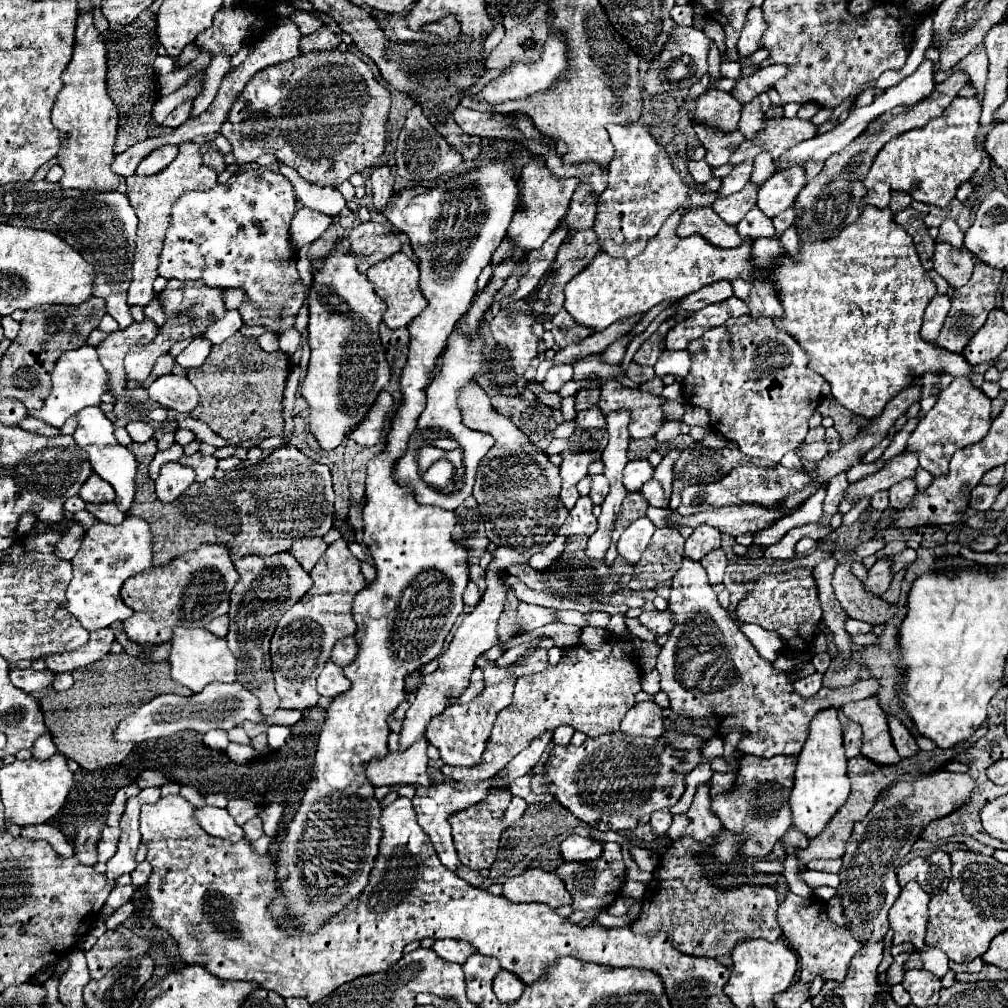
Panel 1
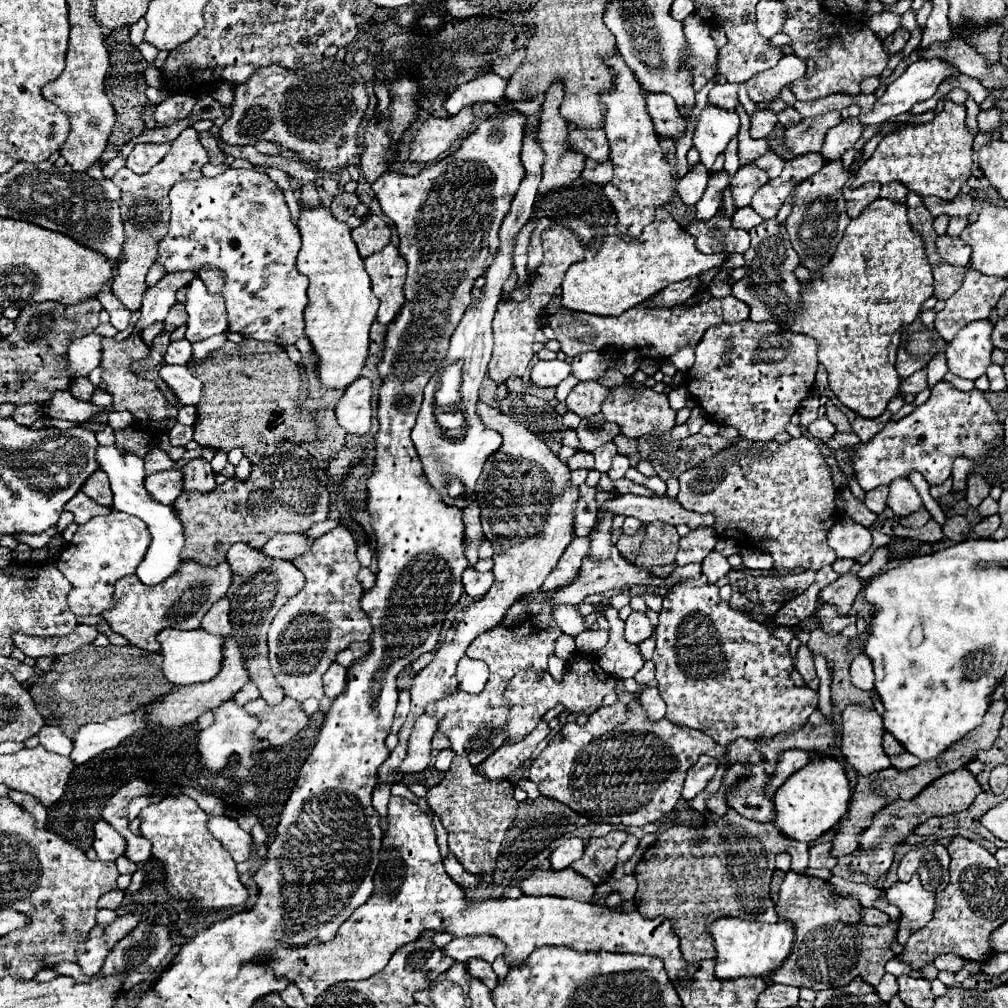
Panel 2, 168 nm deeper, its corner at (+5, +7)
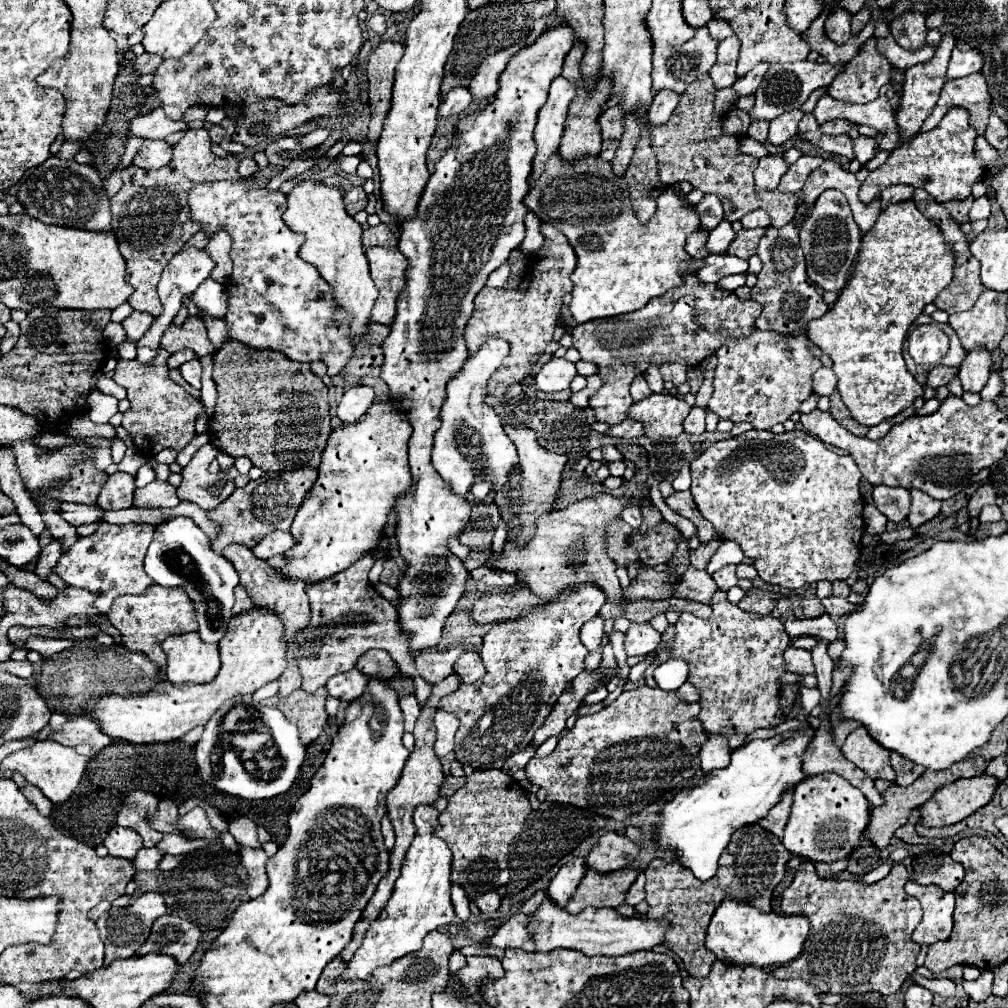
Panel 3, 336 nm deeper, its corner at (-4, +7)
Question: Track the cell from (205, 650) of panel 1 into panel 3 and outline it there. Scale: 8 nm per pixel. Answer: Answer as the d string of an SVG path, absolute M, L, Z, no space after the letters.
M198 632L168 636L162 650L166 654L166 678L174 684L210 682L220 670L218 646L204 644Z

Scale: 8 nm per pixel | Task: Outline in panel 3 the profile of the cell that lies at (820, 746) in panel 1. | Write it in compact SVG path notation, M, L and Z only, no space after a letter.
M816 774L802 780L794 788L790 820L784 830L782 844L790 854L810 862L832 864L862 848L864 830L870 820L870 804L866 796L838 774Z

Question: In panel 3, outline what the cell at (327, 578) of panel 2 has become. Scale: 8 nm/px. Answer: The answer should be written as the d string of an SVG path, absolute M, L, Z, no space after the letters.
M362 556L362 560L352 564L352 568L332 576L330 580L324 580L320 584L310 584L306 588L310 598L312 620L308 624L308 632L300 636L298 664L302 672L302 690L310 694L316 692L320 686L326 684L330 676L352 670L364 652L382 648L392 656L400 672L414 680L416 686L414 696L418 704L424 708L430 698L432 684L422 680L416 670L414 654L410 650L410 640L398 624L396 608L388 600L384 600L368 582L368 570L372 568L372 564L374 564L372 556Z

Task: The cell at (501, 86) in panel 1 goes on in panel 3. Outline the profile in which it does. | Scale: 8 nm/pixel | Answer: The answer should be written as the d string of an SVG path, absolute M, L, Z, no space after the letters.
M452 88L440 102L438 106L438 116L448 118L448 116L458 116L464 112L470 104L470 90L468 88Z

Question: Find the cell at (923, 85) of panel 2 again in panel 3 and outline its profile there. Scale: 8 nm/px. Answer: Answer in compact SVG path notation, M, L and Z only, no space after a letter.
M956 46L952 52L952 58L950 58L950 64L948 64L948 78L960 78L960 76L968 76L972 72L980 72L982 64L984 64L982 52L974 50L974 48L962 50Z

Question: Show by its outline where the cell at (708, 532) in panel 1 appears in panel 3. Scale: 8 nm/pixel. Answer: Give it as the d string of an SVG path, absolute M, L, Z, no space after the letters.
M712 540L712 542L708 542L708 544L700 544L696 550L692 550L690 564L692 564L694 568L698 568L698 570L706 570L706 566L708 566L708 562L710 562L710 558L714 556L714 552L716 552L718 546L720 546L720 542L716 542L716 540Z

